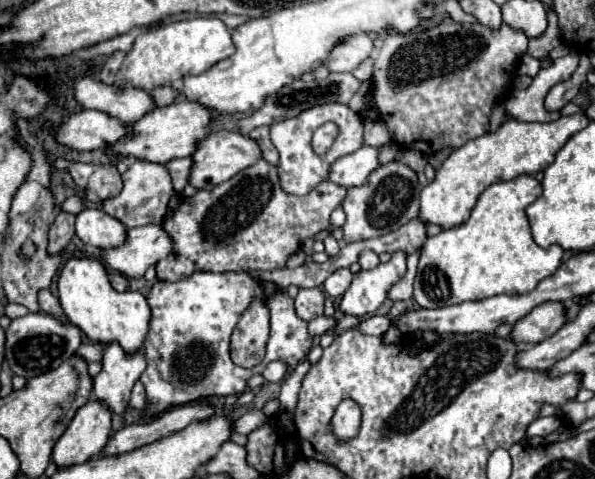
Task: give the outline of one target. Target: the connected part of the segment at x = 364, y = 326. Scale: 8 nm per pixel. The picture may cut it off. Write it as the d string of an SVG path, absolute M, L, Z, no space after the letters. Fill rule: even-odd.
M378 313L378 315L372 315L372 317L364 319L364 321L360 321L356 325L356 331L364 333L364 335L384 335L388 327L390 327L390 319L386 315Z

